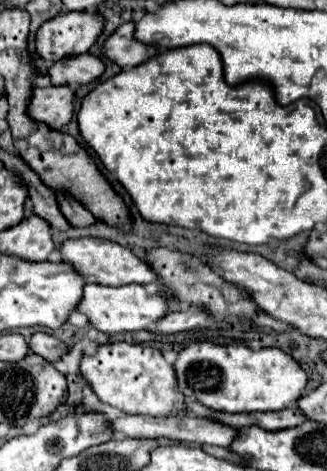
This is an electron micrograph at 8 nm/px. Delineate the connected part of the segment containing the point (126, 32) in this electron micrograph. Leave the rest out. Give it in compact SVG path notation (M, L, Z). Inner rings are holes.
M133 22L119 26L115 30L115 34L109 36L109 40L103 48L105 56L109 56L115 64L119 64L123 68L125 66L137 66L137 64L155 56L155 46L147 46L147 44L135 40L133 32L135 32ZM123 38L125 38L125 44L123 44Z

